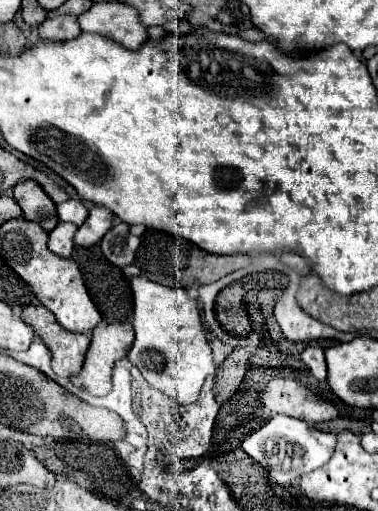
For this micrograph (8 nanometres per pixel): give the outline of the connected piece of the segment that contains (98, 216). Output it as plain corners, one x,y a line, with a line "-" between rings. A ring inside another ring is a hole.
92,207
88,213
86,223
76,231
74,243
80,247
96,245
112,227
112,211
108,207

